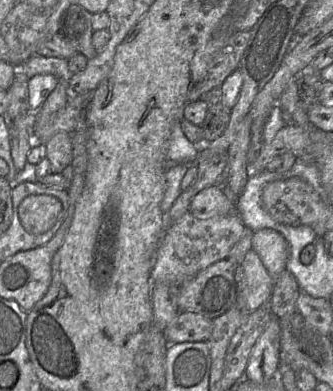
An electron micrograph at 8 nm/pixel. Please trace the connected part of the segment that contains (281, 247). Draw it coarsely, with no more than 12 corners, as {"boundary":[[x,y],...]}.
{"boundary":[[255,231],[252,249],[273,281],[286,270],[289,245],[279,232]]}

